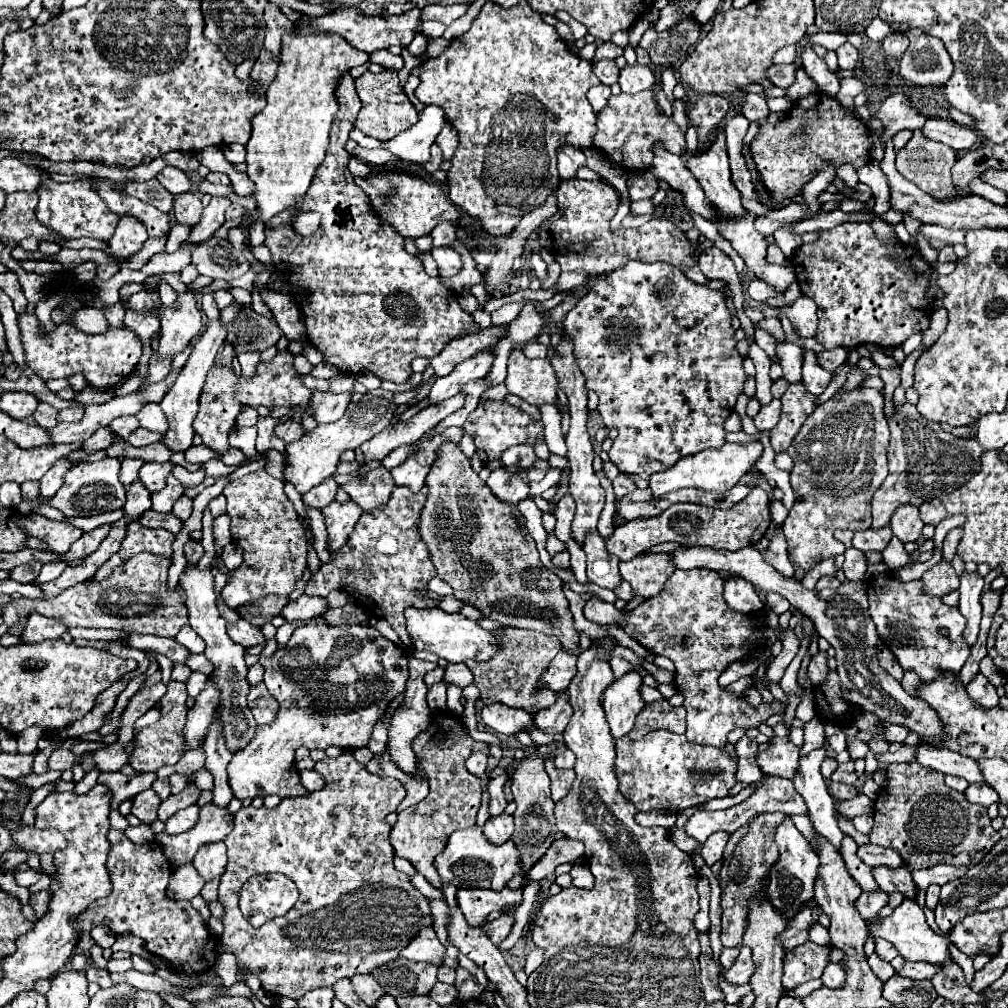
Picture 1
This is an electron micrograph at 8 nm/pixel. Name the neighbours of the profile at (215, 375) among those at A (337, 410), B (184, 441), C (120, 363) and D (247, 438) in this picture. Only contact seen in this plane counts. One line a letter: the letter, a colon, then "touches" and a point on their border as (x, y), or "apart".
A: touches (309, 400)
B: touches (198, 398)
C: apart
D: touches (228, 435)

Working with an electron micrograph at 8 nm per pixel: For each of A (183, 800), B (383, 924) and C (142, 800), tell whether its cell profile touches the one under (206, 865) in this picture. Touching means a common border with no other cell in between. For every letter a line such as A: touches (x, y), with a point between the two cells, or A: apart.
A: apart
B: touches (227, 859)
C: apart

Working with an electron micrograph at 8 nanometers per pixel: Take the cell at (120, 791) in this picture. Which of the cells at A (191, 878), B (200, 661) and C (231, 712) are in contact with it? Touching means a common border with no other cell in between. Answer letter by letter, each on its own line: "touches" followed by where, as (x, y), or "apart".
A: apart
B: apart
C: apart

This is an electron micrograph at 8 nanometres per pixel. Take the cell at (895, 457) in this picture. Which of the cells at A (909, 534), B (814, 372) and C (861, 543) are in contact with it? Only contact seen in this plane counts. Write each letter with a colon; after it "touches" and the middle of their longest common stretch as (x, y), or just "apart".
A: touches (901, 506)
B: apart
C: touches (879, 528)

